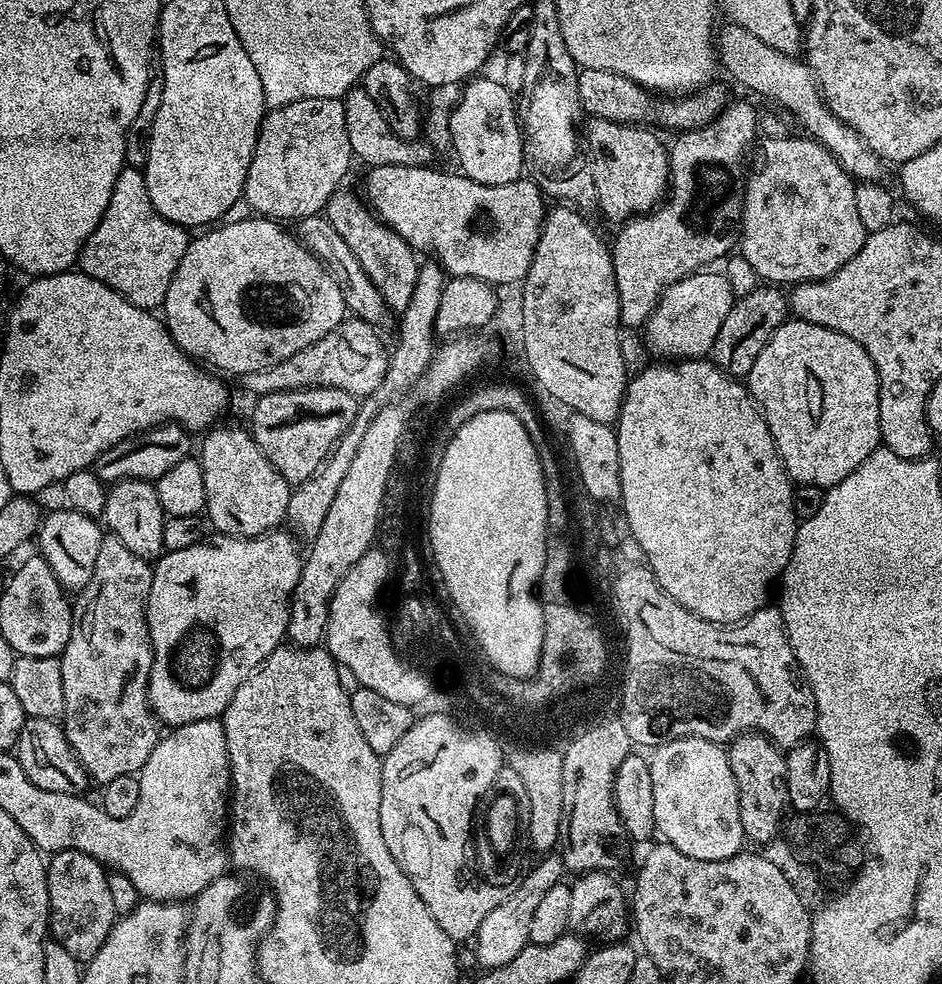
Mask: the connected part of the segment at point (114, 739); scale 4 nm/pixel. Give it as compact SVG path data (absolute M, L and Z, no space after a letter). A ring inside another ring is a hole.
M105 534L94 574L78 593L80 608L78 604L72 633L58 657L66 694L62 727L89 781L97 780L100 786L139 773L162 735L161 721L148 703L152 643L144 605L152 570L149 561L126 550L117 536Z

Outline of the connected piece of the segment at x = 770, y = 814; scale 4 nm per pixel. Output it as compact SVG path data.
M748 730L745 736L738 737L732 745L727 745L726 751L738 790L744 835L749 841L757 840L761 846L767 845L781 831L780 815L784 808L786 812L788 804L785 753L767 736L755 730Z

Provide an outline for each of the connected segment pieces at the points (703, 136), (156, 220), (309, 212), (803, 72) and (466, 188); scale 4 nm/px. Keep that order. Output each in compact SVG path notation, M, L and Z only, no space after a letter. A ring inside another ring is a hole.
M736 100L729 103L727 106L720 109L716 116L706 126L701 128L691 128L688 132L679 133L675 138L676 141L670 144L670 151L668 154L668 190L663 201L656 205L650 212L633 215L631 218L623 221L619 225L620 233L616 236L616 241L613 239L610 244L610 251L612 254L612 265L614 266L614 278L618 286L618 302L620 303L620 322L625 329L636 328L636 330L643 329L648 322L648 315L656 308L656 303L660 300L660 295L669 288L674 282L678 282L684 276L691 276L694 272L707 269L717 260L723 261L725 257L733 251L734 240L728 235L733 235L734 229L737 227L740 219L740 214L744 210L744 189L746 187L746 164L744 168L744 155L748 152L748 147L752 143L755 145L756 132L758 136L758 112L756 116L756 108L752 104L747 104L744 100Z
M125 166L118 174L112 187L110 202L90 238L80 247L79 271L90 278L110 286L122 298L126 298L134 306L145 310L156 310L163 305L166 290L170 290L170 282L174 278L174 270L178 270L178 262L182 262L182 254L186 254L190 236L181 224L170 222L154 210L150 202L150 194L146 190L146 178L139 168Z
M302 98L298 102L290 102L281 108L273 108L265 115L264 121L260 123L260 133L256 139L254 146L254 154L250 158L250 170L246 174L246 182L244 183L243 203L249 204L253 208L253 213L259 214L261 217L277 222L297 222L312 216L316 213L323 213L328 207L328 199L338 191L340 184L344 180L344 175L348 172L348 167L354 164L352 155L352 147L350 146L350 134L346 134L346 112L344 110L343 99L335 100L334 98Z
M731 22L725 25L724 29L723 27L719 29L714 40L719 67L725 68L742 87L749 88L752 92L761 92L762 95L769 96L774 103L781 104L785 108L783 111L789 117L792 115L805 128L801 129L811 139L817 140L822 147L830 150L830 154L848 171L853 180L857 182L879 181L881 179L880 167L882 167L880 157L871 152L866 142L854 129L843 124L824 105L820 86L816 83L812 71L808 69L807 63L795 55L774 50L774 46L766 46L762 38L754 38L754 34L750 34L750 30L742 26Z
M401 164L378 166L377 168L369 167L367 172L368 177L364 180L364 192L362 191L362 196L368 207L376 213L376 217L378 217L381 224L392 229L393 232L397 232L417 253L423 254L423 252L429 252L432 255L429 257L435 258L449 277L473 276L493 286L512 284L515 280L516 283L523 281L525 274L530 270L530 262L534 258L534 250L538 246L540 227L544 224L544 217L546 215L546 207L544 208L546 197L532 179L521 178L509 184L503 184L502 186L490 186L489 184L474 182L469 176L457 174L455 171L453 171L454 173L439 172L436 166L417 166L411 168L410 166L402 166Z

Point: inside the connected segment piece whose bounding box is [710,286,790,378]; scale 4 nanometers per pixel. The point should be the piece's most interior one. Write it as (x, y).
(753, 318)

